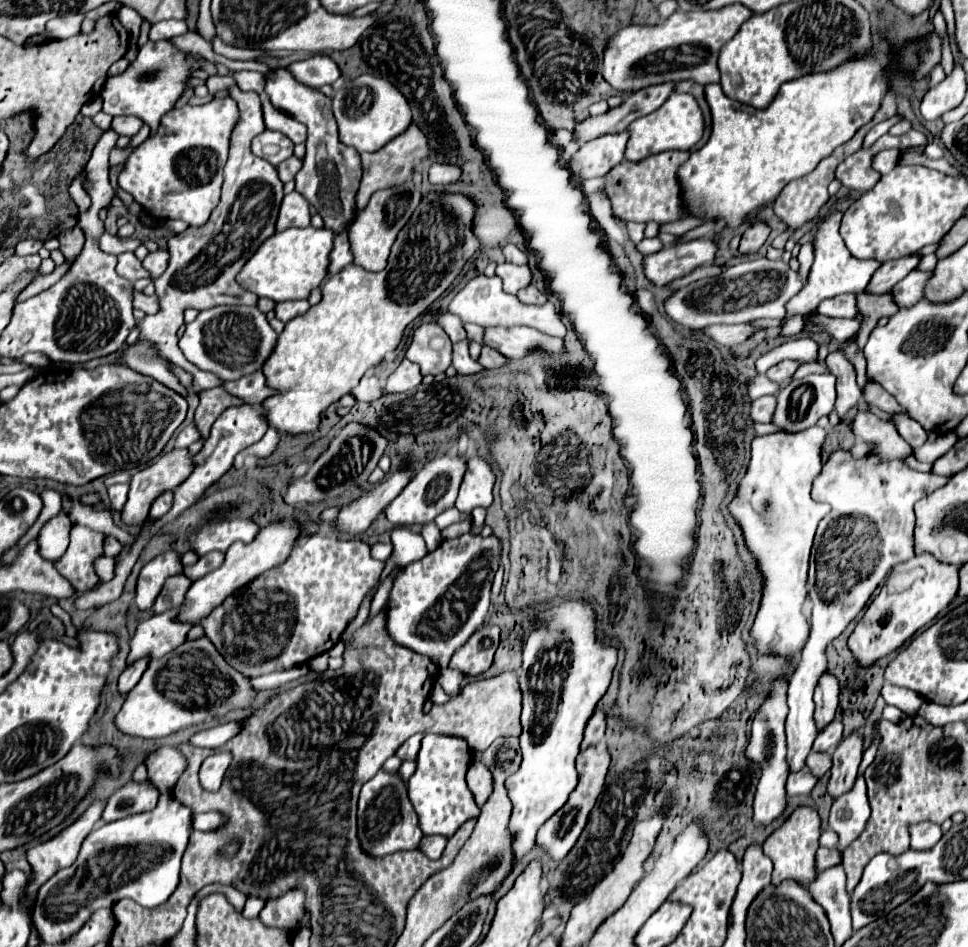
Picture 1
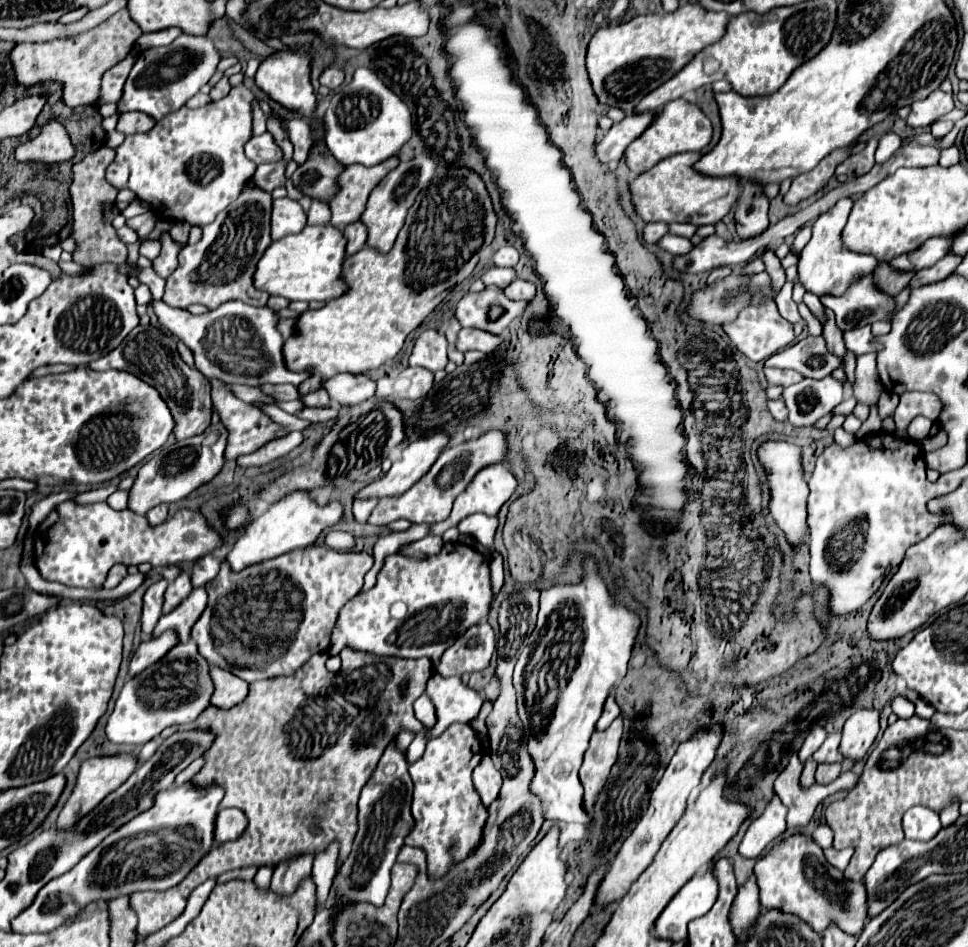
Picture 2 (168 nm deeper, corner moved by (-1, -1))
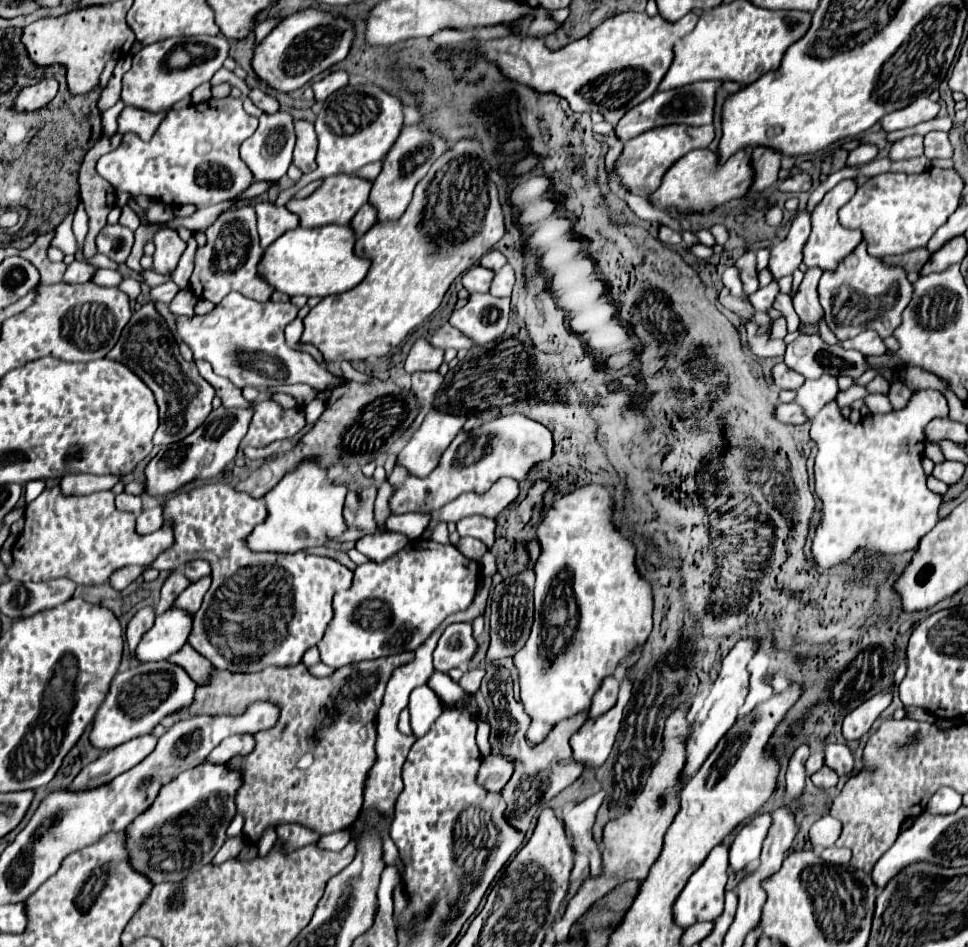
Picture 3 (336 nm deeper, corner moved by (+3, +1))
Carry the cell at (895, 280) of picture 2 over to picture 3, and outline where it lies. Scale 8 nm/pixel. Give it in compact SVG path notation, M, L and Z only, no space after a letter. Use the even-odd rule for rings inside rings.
M919 247L915 251L907 251L907 255L893 255L893 257L885 257L885 263L891 265L899 265L905 271L919 271L923 267L923 263L927 263L929 259L929 251L925 247Z

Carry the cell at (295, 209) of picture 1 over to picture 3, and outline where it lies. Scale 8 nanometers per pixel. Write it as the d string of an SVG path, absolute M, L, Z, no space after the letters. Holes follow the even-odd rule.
M257 203L255 211L257 211L257 227L263 249L267 249L285 231L295 229L299 225L297 215L293 215L285 207L275 207L273 203Z

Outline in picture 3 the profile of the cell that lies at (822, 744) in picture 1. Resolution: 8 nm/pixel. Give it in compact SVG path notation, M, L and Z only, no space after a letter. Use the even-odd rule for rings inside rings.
M833 743L825 747L825 765L835 769L837 775L849 775L855 769L855 759L847 745Z

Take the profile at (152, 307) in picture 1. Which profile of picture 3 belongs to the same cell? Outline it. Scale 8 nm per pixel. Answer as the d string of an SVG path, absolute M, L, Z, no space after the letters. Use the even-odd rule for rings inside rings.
M229 293L211 313L199 317L177 317L177 331L181 339L193 349L195 359L209 361L213 371L231 379L237 387L277 387L307 383L319 391L327 385L337 387L341 379L319 367L307 353L293 351L285 345L283 329L297 317L293 303L259 303L239 293Z

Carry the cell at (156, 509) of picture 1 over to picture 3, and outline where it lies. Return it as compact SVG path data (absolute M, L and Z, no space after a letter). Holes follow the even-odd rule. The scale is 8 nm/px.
M153 507L153 509L141 511L141 515L137 517L137 527L135 527L135 531L137 531L139 535L149 535L149 533L153 533L153 531L159 531L159 527L163 527L161 507Z

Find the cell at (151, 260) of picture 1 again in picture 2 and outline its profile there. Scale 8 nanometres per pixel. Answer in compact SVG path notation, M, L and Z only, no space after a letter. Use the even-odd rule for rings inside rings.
M165 237L161 243L163 243L163 249L161 249L159 257L153 259L153 269L155 269L155 273L159 277L167 279L173 273L175 265L177 265L177 253L179 253L179 249L183 245L181 243L175 243L171 237Z

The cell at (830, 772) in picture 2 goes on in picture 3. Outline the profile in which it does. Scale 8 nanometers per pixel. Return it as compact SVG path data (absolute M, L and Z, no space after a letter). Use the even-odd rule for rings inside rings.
M823 765L817 773L811 775L813 785L819 787L819 789L831 789L831 787L835 787L837 785L837 779L839 779L837 773L833 769L829 769L827 765Z

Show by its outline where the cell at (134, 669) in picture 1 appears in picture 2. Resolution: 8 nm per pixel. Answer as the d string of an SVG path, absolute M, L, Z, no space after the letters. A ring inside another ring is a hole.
M165 631L163 635L155 637L155 639L143 641L137 647L137 651L135 651L135 655L133 655L131 663L129 663L129 675L131 677L139 675L143 669L147 669L155 661L159 661L175 643L177 643L177 635L173 631Z

